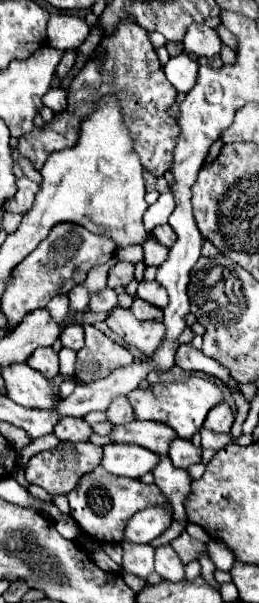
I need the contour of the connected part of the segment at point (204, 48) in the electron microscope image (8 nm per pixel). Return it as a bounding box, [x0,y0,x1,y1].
[185,24,221,58]

